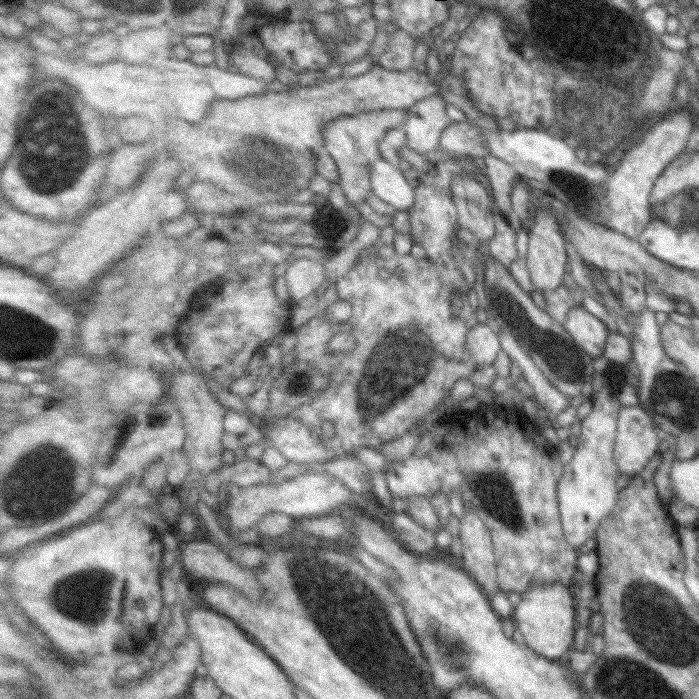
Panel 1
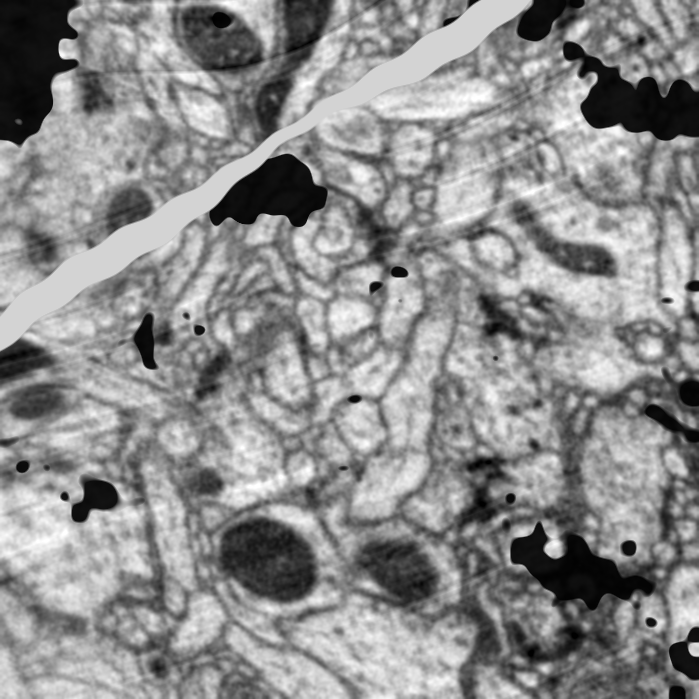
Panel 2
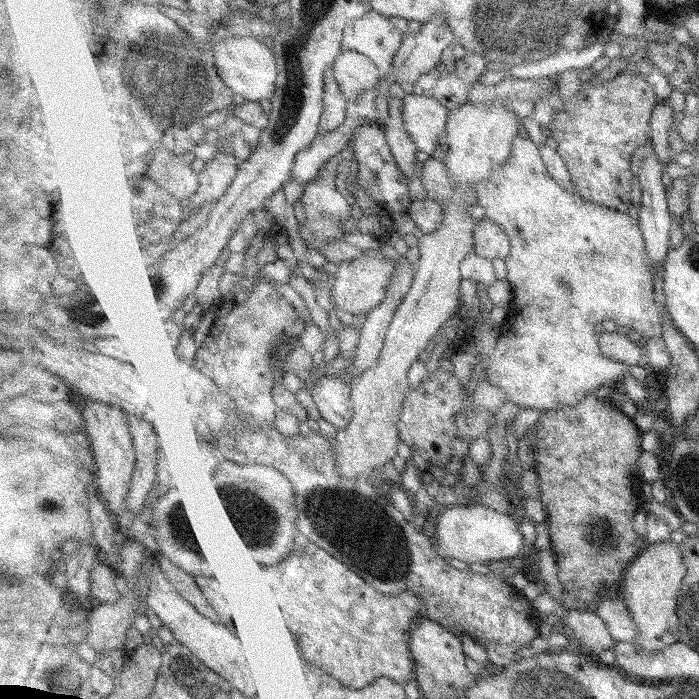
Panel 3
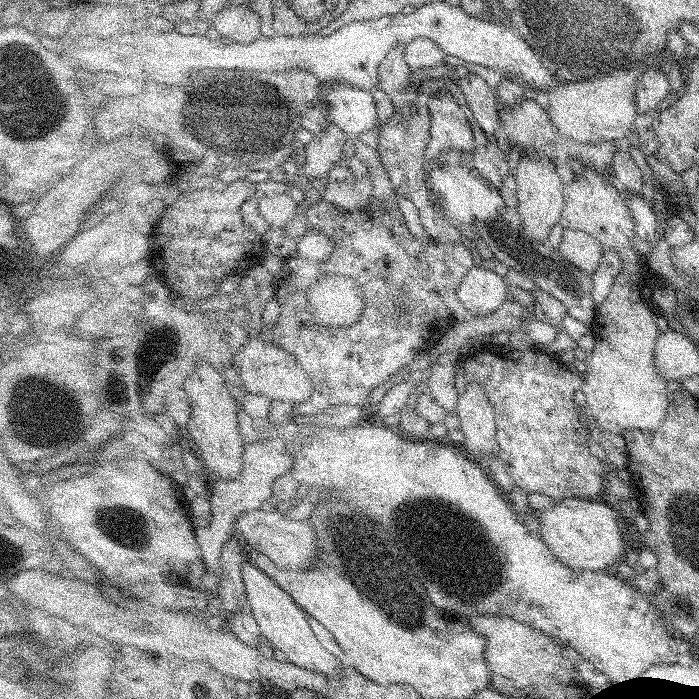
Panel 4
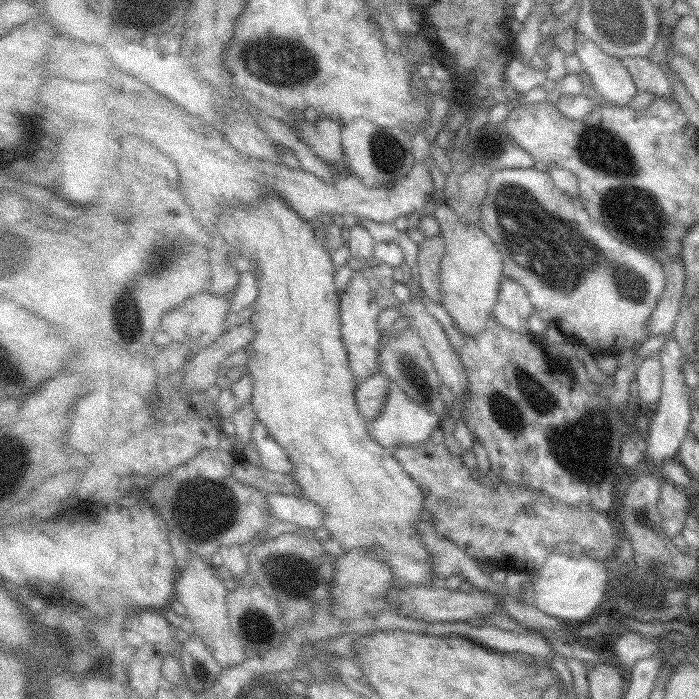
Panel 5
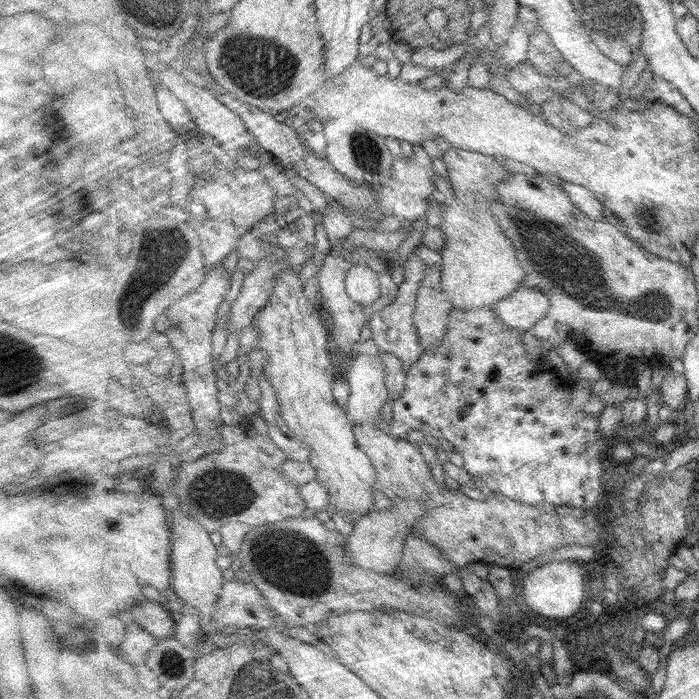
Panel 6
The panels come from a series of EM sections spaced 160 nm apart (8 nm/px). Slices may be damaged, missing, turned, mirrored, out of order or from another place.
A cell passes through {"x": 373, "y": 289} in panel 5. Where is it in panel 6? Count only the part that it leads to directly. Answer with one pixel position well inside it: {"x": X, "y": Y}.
{"x": 350, "y": 317}

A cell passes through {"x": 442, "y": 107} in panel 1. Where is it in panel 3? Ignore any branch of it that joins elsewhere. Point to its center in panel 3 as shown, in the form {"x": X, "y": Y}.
{"x": 336, "y": 111}

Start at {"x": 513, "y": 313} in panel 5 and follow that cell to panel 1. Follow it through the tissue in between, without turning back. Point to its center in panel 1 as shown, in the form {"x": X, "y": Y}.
{"x": 593, "y": 335}

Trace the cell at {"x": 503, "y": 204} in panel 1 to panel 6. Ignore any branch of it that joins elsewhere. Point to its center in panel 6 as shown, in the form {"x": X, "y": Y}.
{"x": 393, "y": 333}

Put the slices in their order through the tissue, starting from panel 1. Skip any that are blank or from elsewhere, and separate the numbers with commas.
1, 4, 3, 2, 6, 5

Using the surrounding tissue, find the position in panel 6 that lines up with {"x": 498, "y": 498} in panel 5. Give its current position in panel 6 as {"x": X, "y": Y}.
{"x": 467, "y": 490}

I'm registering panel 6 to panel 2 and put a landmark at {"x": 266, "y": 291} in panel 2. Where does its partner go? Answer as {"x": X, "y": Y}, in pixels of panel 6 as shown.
{"x": 303, "y": 333}

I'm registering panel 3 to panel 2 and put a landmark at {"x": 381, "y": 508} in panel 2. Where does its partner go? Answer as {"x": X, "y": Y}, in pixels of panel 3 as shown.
{"x": 345, "y": 481}

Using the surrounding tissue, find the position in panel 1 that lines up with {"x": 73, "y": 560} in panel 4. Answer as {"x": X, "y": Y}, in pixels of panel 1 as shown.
{"x": 19, "y": 633}

